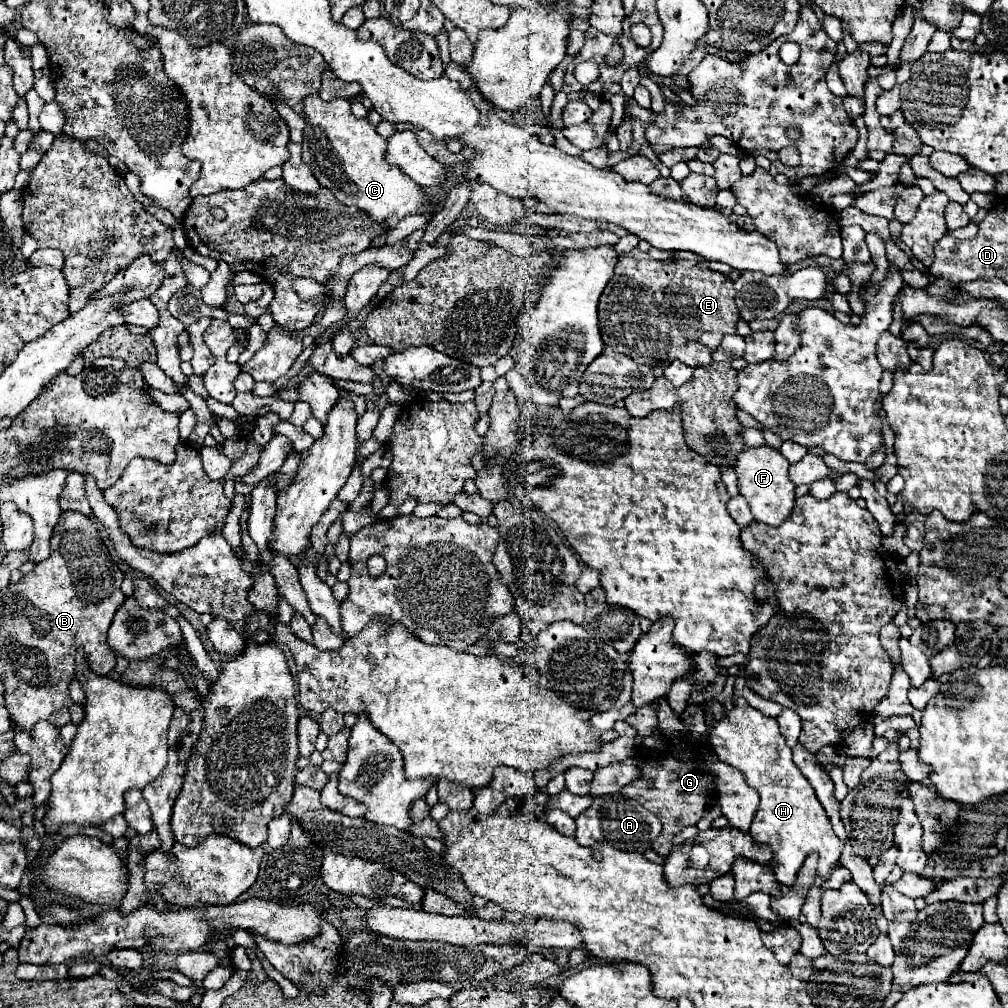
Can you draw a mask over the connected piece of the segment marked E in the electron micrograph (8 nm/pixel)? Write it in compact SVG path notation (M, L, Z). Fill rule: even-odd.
M634 250L632 256L622 256L616 262L614 268L614 276L610 278L610 282L606 284L602 296L600 296L600 304L598 304L598 318L600 318L600 332L602 332L602 340L604 344L616 348L618 352L630 356L632 360L636 360L638 364L646 364L646 366L660 366L666 368L672 360L680 360L686 366L706 366L710 364L710 354L716 350L716 346L720 344L724 334L734 334L736 330L736 322L740 320L738 308L734 304L734 286L732 280L728 276L724 276L722 272L716 270L708 270L702 266L686 266L684 262L672 262L672 264L662 264L656 262L656 266L652 266L652 262L646 264L648 254L638 254L640 250ZM646 288L654 290L654 294L650 294L646 298Z

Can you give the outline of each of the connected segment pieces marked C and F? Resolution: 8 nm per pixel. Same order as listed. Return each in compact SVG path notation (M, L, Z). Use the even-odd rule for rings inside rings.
M318 94L306 96L304 116L308 116L308 128L304 128L302 160L310 166L318 184L328 188L336 200L364 210L384 232L394 230L402 218L412 214L432 220L438 210L434 200L426 196L422 186L408 178L398 166L388 164L386 138L376 134L366 118L356 118L350 112L348 100L334 98L322 102Z
M770 446L758 448L742 448L736 456L736 476L738 476L738 490L746 498L752 514L756 520L768 526L780 526L794 508L794 484L788 478L788 460L780 456L778 450Z

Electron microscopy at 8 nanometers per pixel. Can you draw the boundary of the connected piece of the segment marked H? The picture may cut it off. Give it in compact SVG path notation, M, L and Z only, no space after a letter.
M738 702L734 710L726 710L722 720L714 720L710 710L706 712L706 724L710 726L710 744L714 748L714 754L718 756L720 762L726 762L734 768L738 768L744 774L744 780L750 788L756 788L760 794L760 806L756 812L756 818L752 822L750 834L754 838L756 844L762 846L770 846L772 848L772 860L770 860L770 868L776 874L776 880L780 884L792 886L796 880L796 874L802 866L802 862L806 860L808 854L818 854L820 862L818 862L818 876L828 880L838 864L838 854L842 854L842 842L840 838L834 834L830 818L826 816L824 806L820 804L820 800L816 798L814 788L810 786L810 782L806 780L806 776L800 772L800 768L794 764L792 760L792 752L786 746L784 736L780 734L780 728L776 724L776 718L768 718L762 712L750 708L746 702Z

